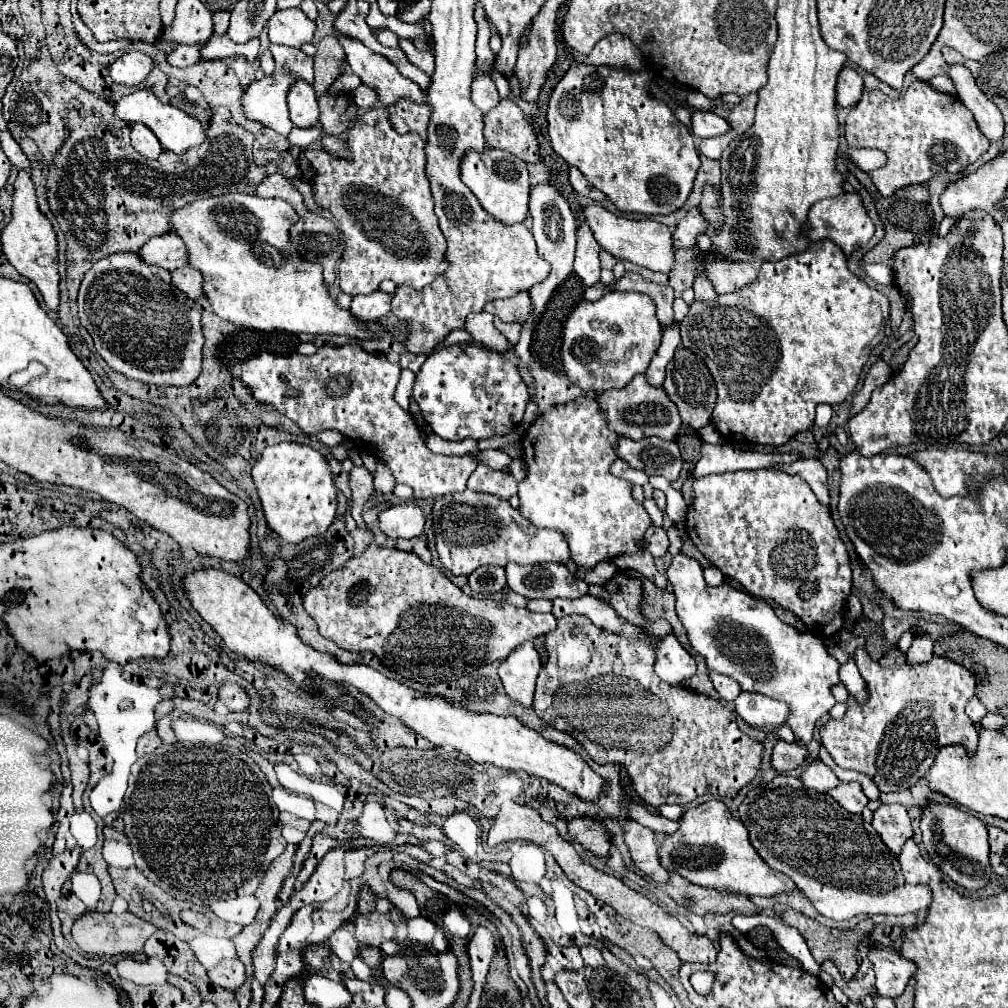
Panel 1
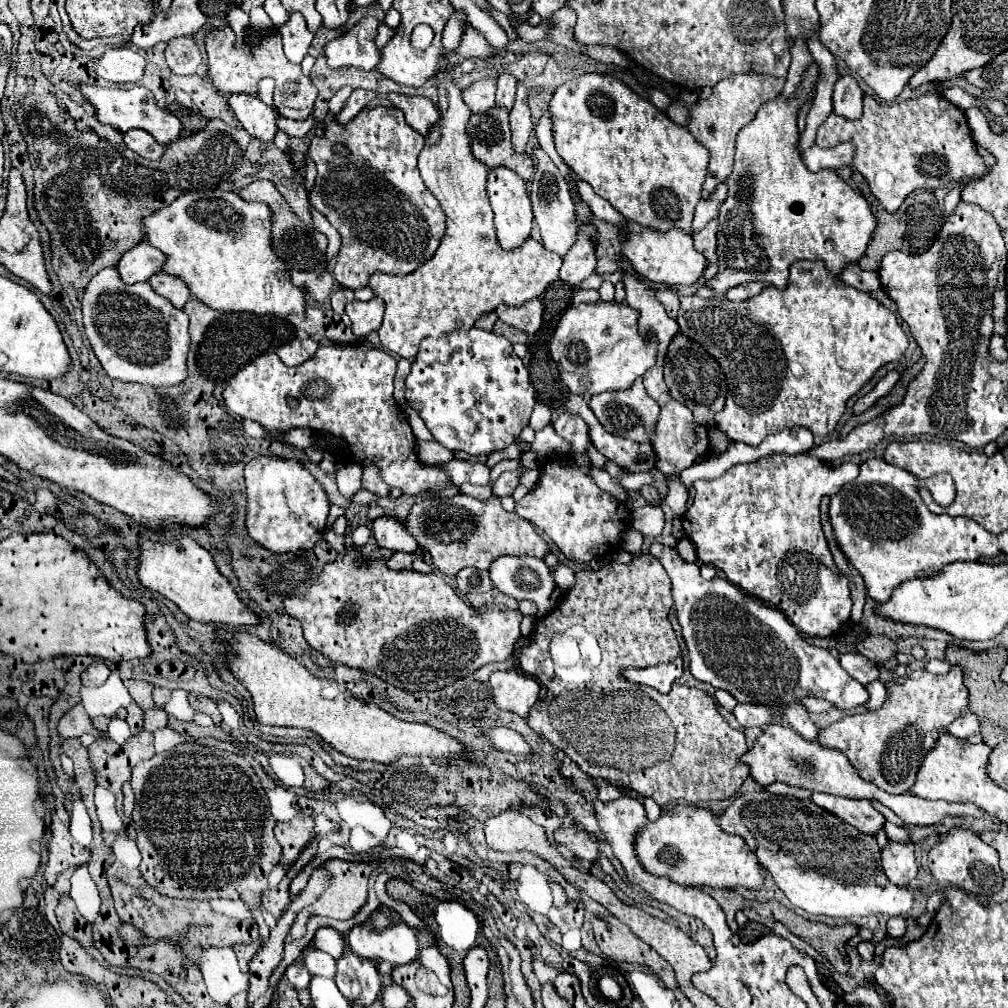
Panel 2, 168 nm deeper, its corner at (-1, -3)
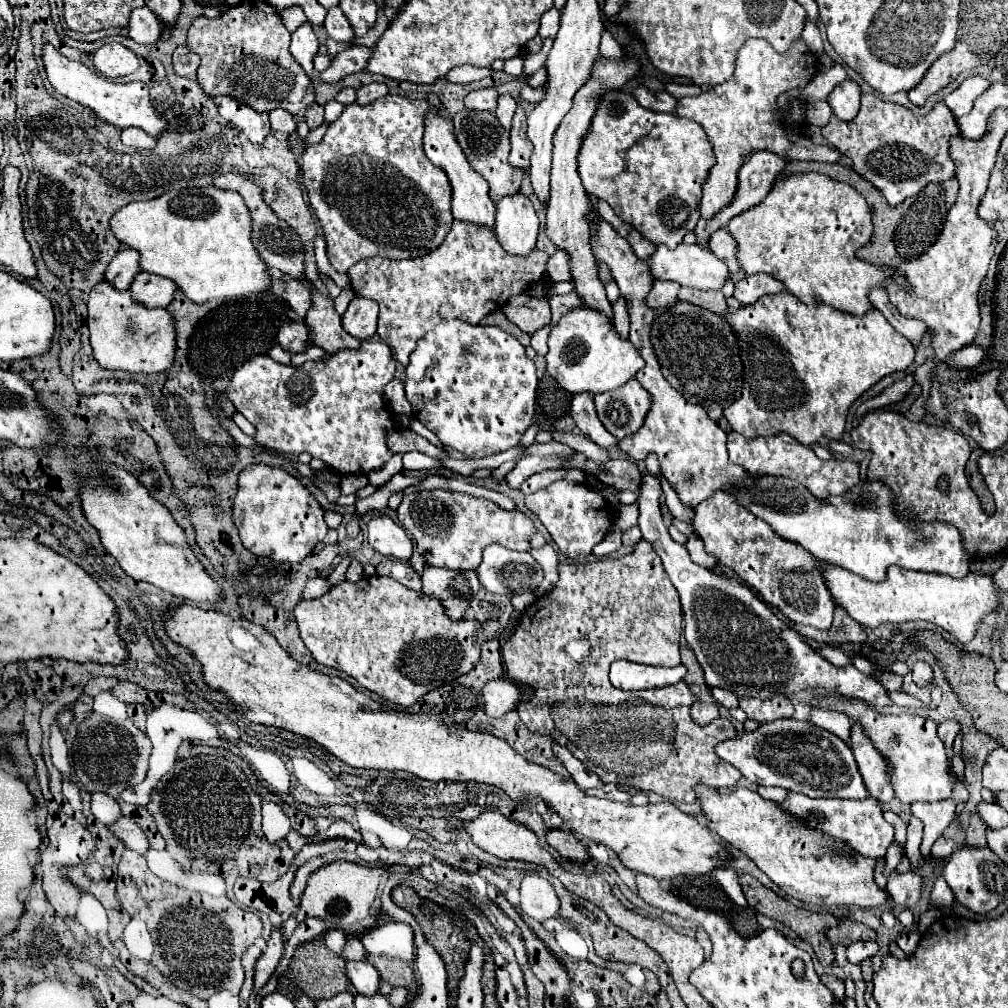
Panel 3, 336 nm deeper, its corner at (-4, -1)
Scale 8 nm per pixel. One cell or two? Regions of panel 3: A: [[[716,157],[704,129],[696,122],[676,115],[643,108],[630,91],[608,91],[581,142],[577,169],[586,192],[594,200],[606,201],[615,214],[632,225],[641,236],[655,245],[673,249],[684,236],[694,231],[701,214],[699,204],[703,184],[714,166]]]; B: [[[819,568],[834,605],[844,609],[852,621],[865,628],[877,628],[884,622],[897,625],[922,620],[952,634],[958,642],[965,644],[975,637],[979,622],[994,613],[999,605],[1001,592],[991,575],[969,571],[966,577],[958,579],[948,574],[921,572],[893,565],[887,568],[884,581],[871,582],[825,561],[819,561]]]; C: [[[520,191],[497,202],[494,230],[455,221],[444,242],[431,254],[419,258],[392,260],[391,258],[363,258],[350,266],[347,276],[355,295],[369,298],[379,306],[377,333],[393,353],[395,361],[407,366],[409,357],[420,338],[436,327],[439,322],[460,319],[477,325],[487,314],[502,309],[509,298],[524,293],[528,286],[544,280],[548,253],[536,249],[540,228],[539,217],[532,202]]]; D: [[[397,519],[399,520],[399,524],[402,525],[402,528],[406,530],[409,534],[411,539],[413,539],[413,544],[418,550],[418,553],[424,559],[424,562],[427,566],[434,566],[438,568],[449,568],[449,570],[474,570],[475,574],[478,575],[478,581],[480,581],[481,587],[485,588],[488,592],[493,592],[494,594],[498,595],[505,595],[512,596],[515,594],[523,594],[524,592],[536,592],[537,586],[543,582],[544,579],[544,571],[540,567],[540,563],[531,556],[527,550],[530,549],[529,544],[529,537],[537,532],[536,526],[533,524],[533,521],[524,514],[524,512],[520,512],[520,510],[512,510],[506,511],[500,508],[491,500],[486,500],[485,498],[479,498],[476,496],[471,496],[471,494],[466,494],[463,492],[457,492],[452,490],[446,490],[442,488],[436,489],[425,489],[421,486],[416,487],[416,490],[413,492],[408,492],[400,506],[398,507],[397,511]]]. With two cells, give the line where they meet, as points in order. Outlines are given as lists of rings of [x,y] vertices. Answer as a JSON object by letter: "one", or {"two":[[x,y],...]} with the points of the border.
{"A":"one","B":"one","C":{"two":[[493,231],[495,239],[510,253],[526,255],[535,249]]},"D":{"two":[[526,551],[518,551],[492,543],[482,551],[475,571]]}}

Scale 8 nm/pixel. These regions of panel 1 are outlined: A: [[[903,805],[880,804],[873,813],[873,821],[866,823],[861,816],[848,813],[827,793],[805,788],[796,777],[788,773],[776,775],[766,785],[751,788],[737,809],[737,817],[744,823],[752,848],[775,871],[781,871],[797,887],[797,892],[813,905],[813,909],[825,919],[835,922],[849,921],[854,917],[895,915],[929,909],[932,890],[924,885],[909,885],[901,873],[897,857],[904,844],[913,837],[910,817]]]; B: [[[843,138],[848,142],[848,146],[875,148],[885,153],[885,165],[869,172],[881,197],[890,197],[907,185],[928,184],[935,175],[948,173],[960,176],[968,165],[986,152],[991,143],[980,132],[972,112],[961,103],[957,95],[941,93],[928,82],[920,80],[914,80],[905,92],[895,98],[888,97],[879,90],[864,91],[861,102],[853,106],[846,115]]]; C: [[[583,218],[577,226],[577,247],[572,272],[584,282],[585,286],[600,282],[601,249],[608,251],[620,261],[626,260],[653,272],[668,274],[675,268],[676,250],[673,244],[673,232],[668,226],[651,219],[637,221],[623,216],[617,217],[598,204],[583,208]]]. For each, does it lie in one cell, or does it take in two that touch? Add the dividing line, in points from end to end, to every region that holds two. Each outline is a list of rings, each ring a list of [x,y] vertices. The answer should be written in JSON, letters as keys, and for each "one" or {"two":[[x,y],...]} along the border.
{"A":{"two":[[871,823],[879,838],[896,858]]},"B":"one","C":{"two":[[584,218],[593,237],[601,248]]}}

